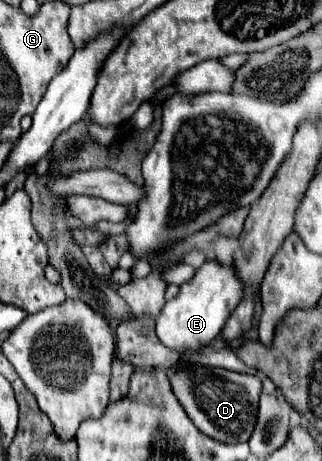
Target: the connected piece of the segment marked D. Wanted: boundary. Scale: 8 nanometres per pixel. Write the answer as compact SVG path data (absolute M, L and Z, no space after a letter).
M175 364L167 370L173 394L185 408L193 424L209 438L223 444L247 442L255 420L261 394L261 380L255 374L239 374L223 368L205 368L195 364Z

